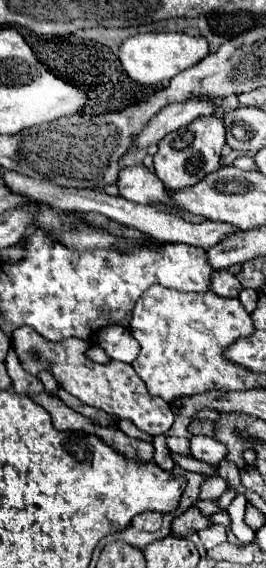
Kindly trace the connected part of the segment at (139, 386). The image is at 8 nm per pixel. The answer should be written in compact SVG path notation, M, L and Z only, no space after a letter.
M28 325L16 329L16 355L26 373L38 377L38 373L46 369L54 375L64 391L78 397L82 403L102 409L118 419L132 419L134 425L148 435L166 433L174 423L174 413L170 411L170 405L160 397L148 395L144 381L136 375L132 365L120 361L110 361L108 365L94 363L86 356L88 347L90 343L84 339L62 339L60 343L52 343L32 331L32 327Z

